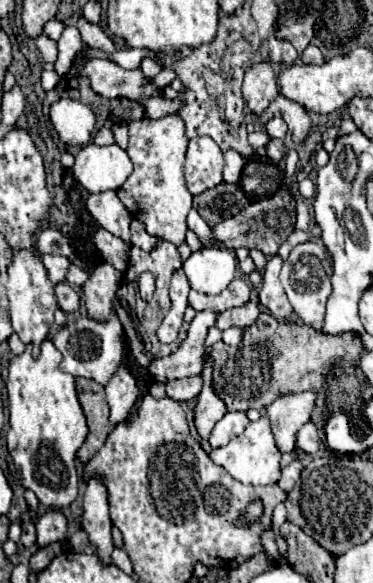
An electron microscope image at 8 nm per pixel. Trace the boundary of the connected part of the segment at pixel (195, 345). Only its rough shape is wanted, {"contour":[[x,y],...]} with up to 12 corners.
{"contour":[[198,312],[176,352],[150,362],[158,382],[200,376],[214,312]]}

